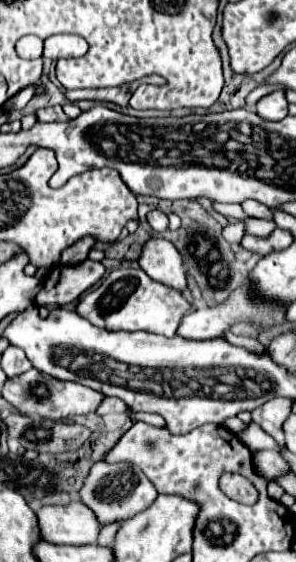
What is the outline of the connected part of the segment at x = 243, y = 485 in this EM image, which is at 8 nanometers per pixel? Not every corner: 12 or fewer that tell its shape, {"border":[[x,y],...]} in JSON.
{"border":[[222,474],[220,490],[232,500],[250,504],[250,482]]}

